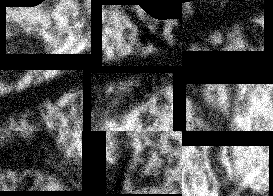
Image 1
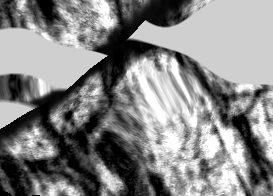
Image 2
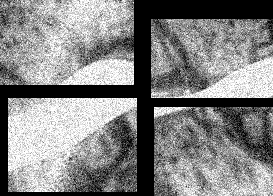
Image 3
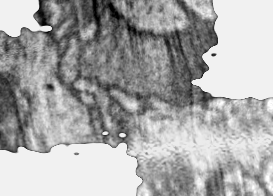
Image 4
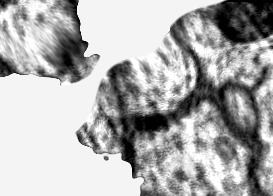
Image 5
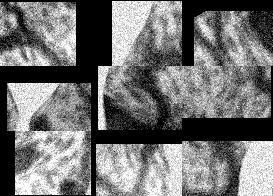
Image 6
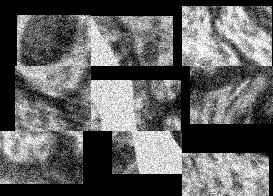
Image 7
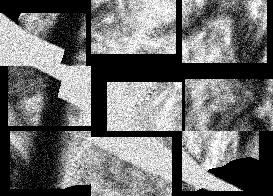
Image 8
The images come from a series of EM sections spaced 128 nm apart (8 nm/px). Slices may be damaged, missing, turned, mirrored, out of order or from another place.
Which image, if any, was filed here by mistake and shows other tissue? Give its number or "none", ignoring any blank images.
4

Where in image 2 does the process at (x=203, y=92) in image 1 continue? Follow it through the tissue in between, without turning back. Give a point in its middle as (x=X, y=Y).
(x=236, y=107)

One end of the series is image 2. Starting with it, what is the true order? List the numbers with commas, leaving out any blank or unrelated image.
2, 3, 6, 7, 5, 1, 8

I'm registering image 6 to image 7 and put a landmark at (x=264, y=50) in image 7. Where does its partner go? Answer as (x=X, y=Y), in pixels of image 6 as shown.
(x=49, y=22)

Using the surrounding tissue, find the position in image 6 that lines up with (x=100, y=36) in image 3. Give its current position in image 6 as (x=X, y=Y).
(x=169, y=30)

